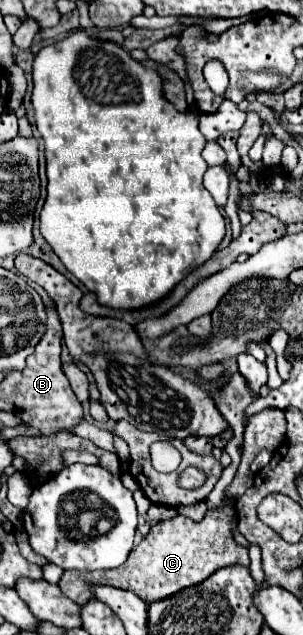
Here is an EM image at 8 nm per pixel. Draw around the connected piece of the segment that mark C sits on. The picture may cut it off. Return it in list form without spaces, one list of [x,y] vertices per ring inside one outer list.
[[[217,508],[209,510],[201,522],[193,522],[187,516],[177,514],[171,520],[157,522],[149,534],[131,550],[129,560],[115,568],[115,570],[95,570],[95,572],[77,572],[69,570],[63,574],[59,588],[65,596],[69,596],[79,606],[85,606],[91,598],[91,586],[105,584],[115,586],[123,590],[135,592],[143,602],[157,602],[163,598],[171,598],[171,594],[177,594],[183,588],[197,586],[205,578],[209,578],[215,570],[231,566],[231,564],[245,564],[249,566],[249,554],[243,546],[233,539],[233,522],[236,511],[233,508]]]

